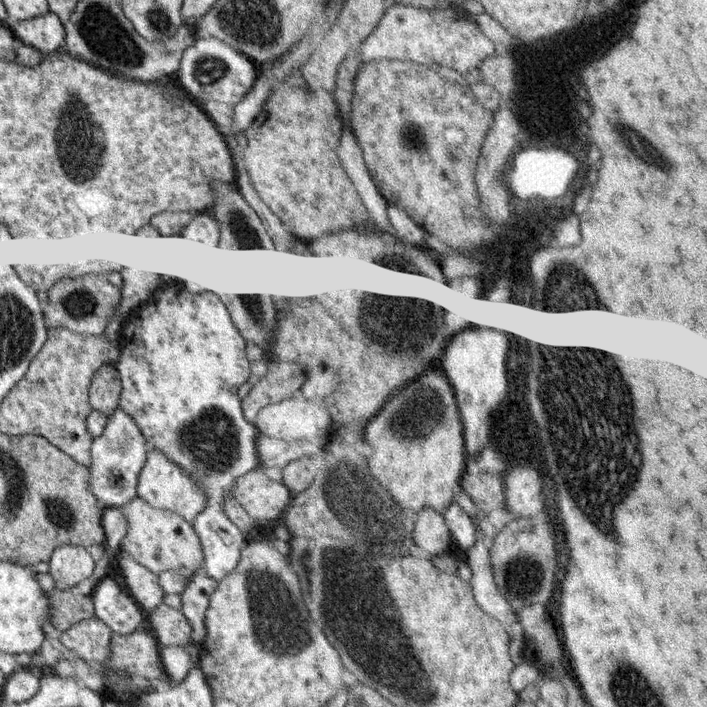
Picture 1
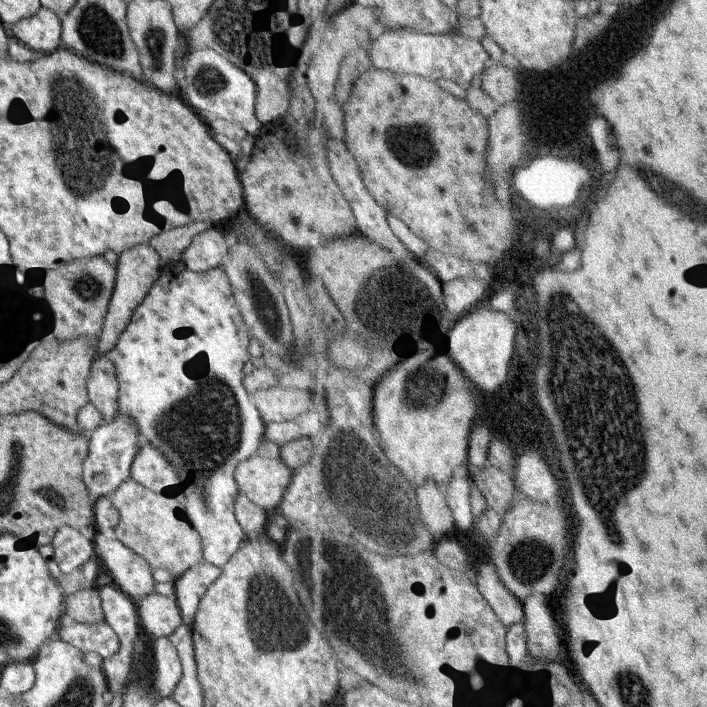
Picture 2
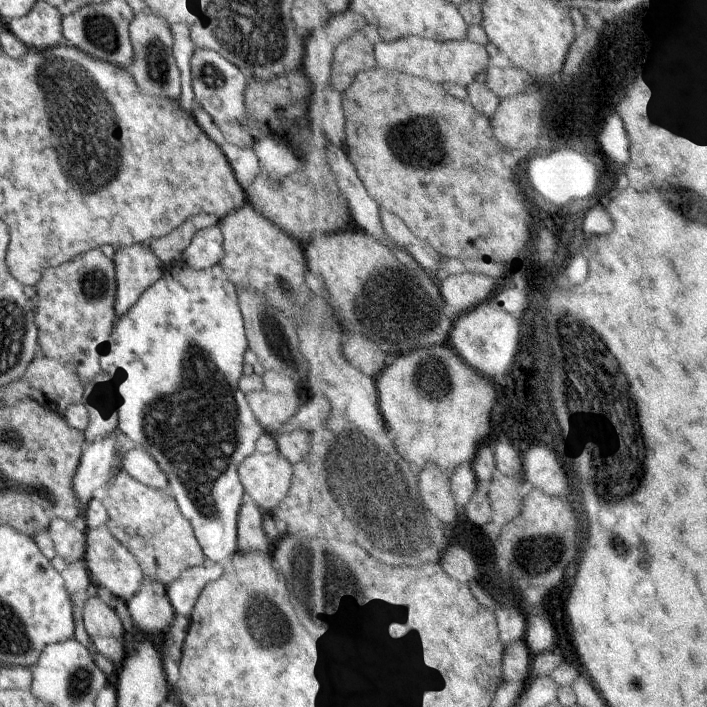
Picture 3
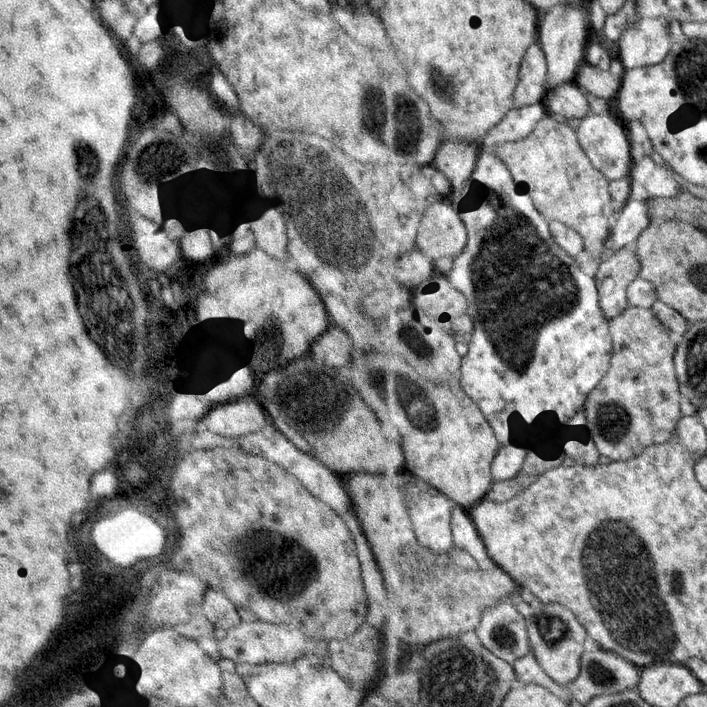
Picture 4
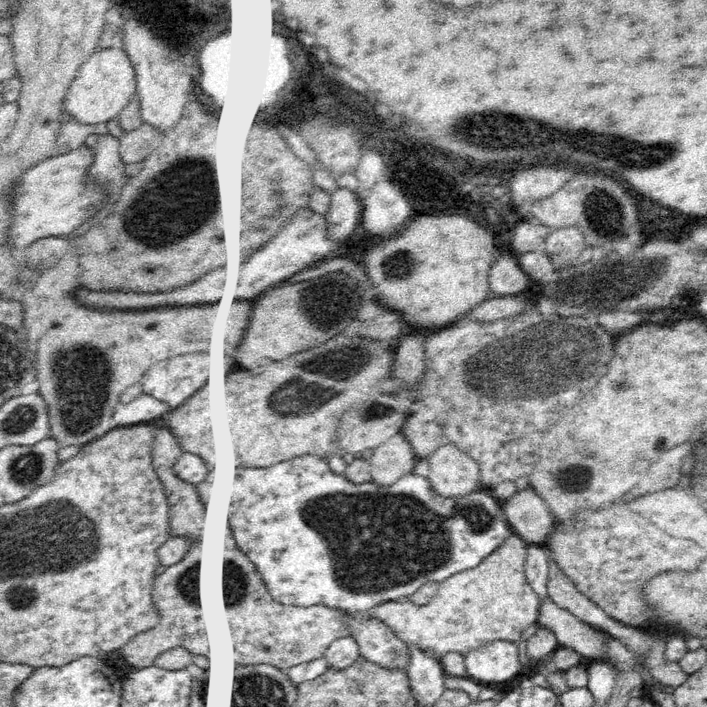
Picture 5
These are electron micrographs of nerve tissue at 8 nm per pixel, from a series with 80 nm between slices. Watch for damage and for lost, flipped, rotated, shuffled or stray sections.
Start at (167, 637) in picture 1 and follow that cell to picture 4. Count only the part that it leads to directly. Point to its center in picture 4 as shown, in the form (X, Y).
(573, 102)

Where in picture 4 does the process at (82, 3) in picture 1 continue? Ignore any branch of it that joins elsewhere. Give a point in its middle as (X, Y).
(603, 672)

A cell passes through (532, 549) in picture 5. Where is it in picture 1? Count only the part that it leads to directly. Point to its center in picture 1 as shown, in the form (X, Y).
(196, 596)

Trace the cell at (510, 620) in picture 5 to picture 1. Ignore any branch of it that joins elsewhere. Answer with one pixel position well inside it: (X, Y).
(159, 541)

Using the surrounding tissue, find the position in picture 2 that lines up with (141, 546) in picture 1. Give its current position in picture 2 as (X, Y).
(143, 535)

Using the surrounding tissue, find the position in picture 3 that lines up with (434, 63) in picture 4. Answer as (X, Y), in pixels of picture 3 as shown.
(273, 644)

